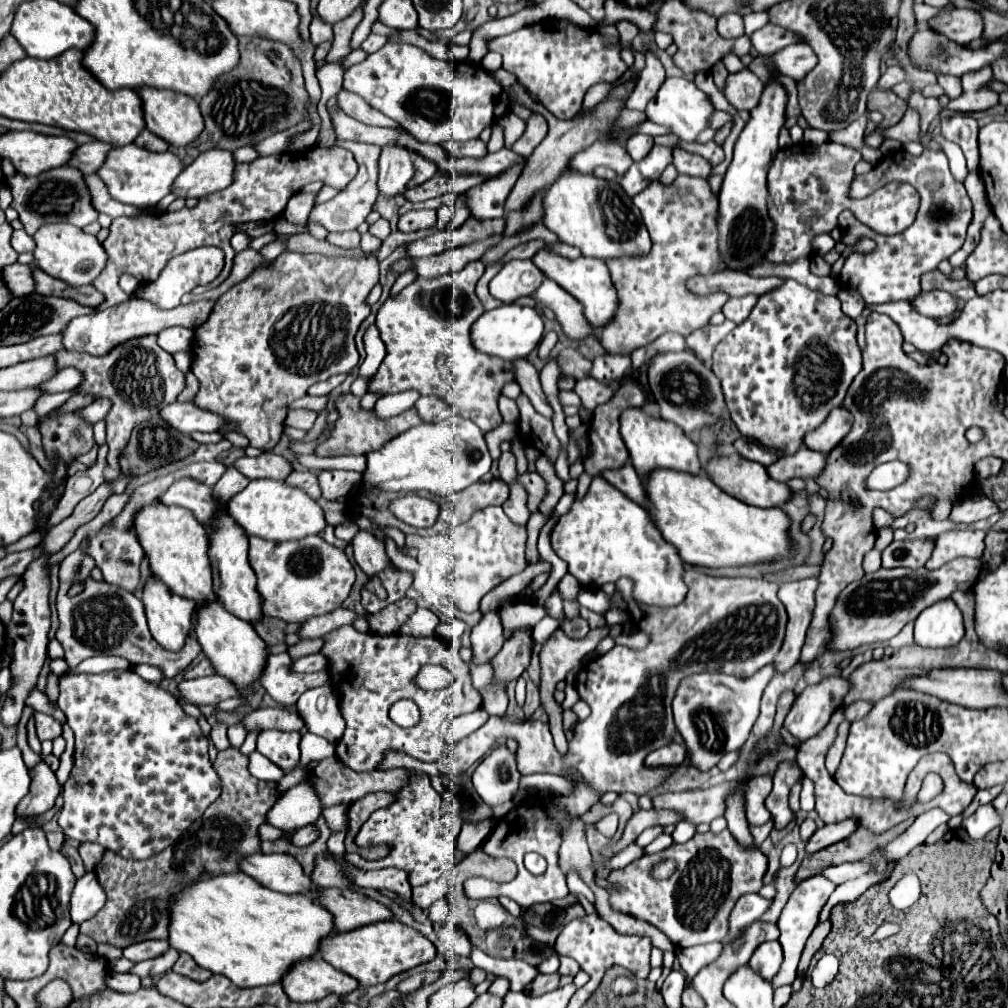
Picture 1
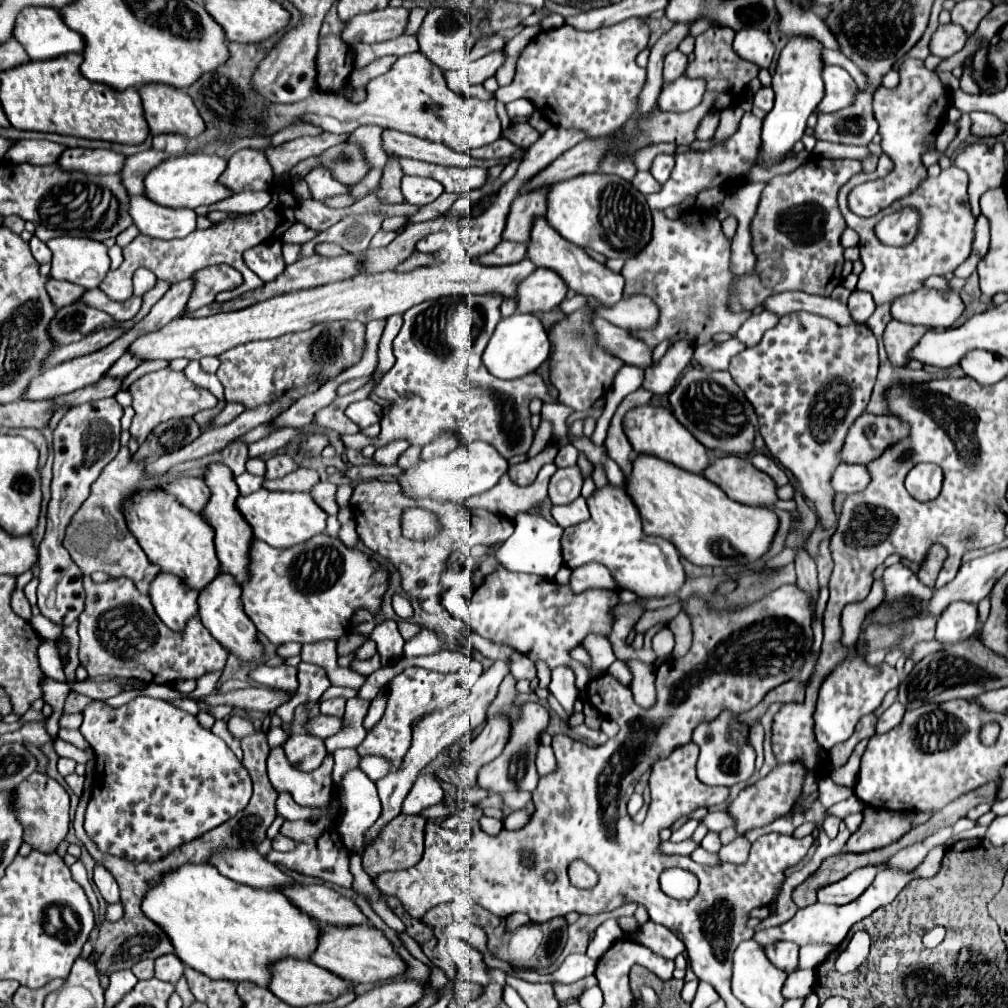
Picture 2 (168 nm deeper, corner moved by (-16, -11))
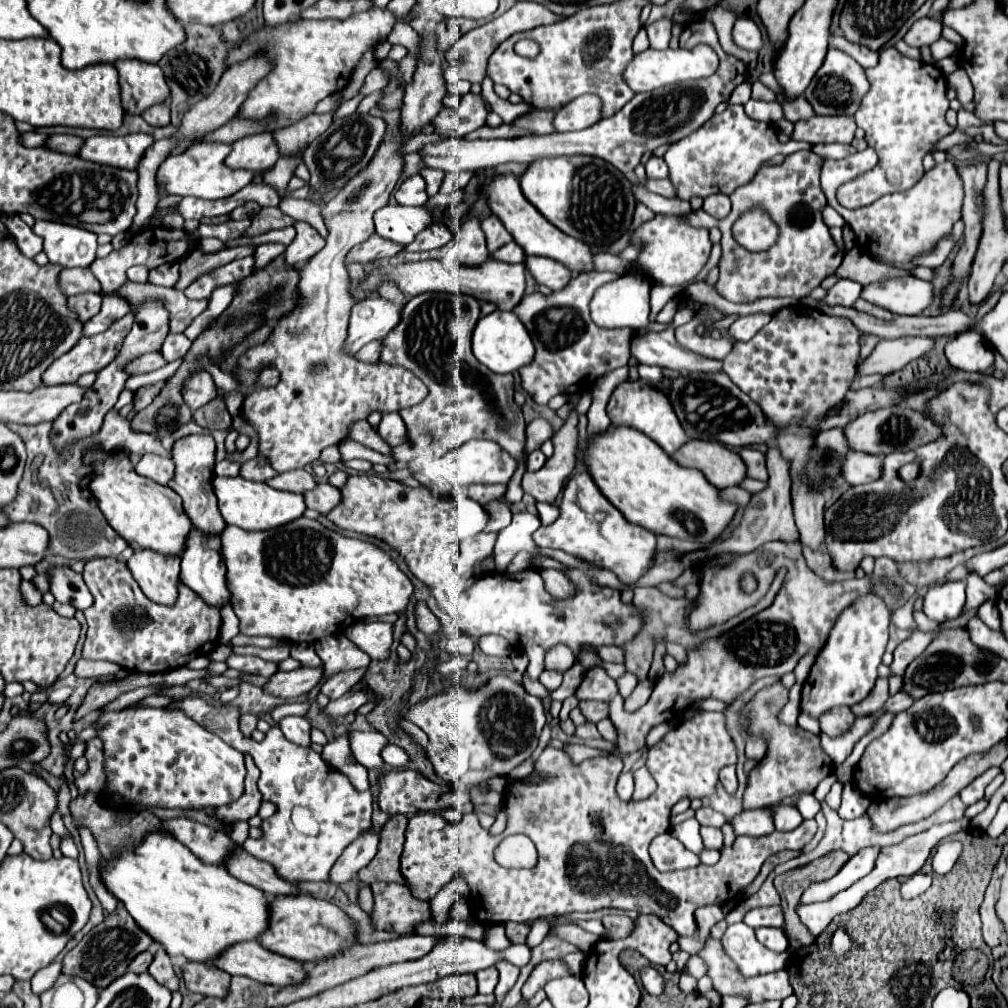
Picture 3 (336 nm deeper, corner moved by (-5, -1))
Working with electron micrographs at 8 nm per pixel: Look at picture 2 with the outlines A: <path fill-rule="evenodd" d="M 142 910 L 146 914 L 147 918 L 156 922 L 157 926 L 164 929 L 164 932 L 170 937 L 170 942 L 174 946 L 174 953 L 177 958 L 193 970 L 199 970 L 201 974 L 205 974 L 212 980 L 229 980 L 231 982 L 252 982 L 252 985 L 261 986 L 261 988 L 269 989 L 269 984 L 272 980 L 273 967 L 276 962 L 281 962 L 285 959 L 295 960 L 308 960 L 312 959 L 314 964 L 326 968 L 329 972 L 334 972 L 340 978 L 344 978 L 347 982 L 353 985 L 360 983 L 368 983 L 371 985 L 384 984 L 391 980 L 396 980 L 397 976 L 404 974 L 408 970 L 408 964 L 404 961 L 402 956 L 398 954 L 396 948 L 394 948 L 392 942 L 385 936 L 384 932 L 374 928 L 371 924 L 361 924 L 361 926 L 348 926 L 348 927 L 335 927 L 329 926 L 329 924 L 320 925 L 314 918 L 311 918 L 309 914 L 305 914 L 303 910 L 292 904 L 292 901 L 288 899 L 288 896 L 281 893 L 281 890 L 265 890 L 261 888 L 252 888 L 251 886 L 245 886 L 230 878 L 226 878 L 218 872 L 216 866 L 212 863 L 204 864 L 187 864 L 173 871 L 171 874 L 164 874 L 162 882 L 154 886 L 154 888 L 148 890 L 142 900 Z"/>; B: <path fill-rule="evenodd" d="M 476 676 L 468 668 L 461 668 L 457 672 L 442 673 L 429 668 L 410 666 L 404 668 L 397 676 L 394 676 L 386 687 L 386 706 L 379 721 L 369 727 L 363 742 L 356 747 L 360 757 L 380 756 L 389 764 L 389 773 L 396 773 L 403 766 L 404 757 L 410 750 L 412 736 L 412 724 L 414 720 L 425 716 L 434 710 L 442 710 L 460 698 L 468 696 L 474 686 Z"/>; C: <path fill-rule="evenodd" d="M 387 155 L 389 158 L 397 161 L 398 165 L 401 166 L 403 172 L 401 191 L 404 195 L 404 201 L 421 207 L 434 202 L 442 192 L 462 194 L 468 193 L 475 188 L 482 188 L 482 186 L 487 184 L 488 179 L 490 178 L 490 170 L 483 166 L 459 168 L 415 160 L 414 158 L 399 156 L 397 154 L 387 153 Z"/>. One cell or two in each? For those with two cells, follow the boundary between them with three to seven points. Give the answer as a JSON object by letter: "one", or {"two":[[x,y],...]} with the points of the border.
{"A":{"two":[[321,925],[321,933],[317,946],[310,955],[311,958]]},"B":"one","C":{"two":[[403,175],[413,174],[432,177],[445,191]]}}

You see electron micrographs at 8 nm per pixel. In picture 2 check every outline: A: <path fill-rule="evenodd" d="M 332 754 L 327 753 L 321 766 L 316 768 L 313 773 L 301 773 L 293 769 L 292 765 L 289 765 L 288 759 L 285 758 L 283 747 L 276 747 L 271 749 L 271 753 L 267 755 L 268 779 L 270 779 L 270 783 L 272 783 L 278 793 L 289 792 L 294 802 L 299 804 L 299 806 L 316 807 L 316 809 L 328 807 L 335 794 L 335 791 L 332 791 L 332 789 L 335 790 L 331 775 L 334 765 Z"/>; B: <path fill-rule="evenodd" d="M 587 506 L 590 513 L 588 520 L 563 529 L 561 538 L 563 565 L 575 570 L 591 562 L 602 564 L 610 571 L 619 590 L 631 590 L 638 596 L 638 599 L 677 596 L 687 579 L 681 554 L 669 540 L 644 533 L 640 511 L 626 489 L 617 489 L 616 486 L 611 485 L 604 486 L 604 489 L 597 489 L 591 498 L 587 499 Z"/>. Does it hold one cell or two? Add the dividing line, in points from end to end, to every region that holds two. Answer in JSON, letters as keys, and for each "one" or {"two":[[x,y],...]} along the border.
{"A":"one","B":"one"}

